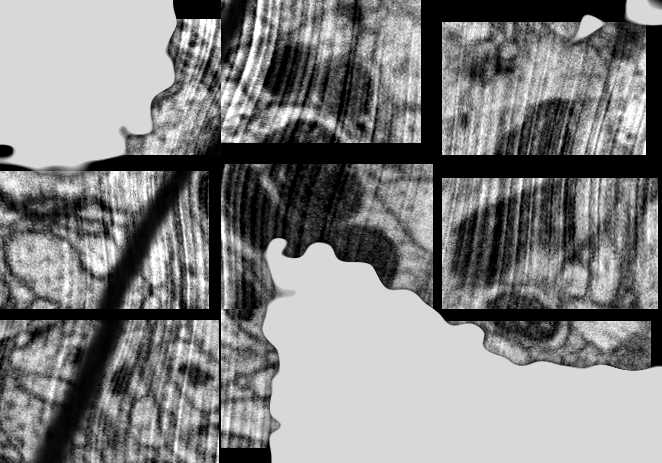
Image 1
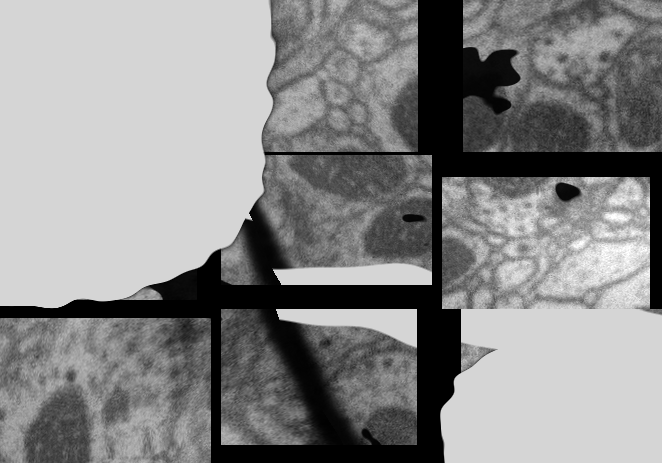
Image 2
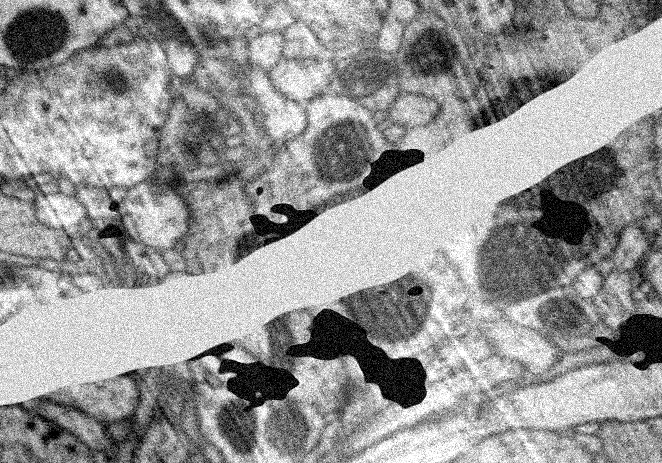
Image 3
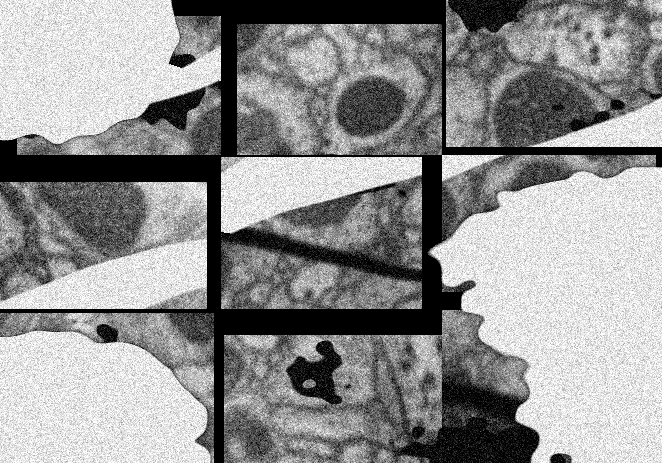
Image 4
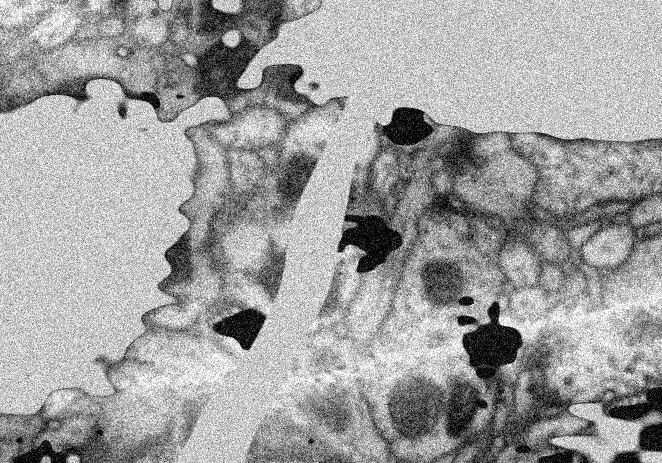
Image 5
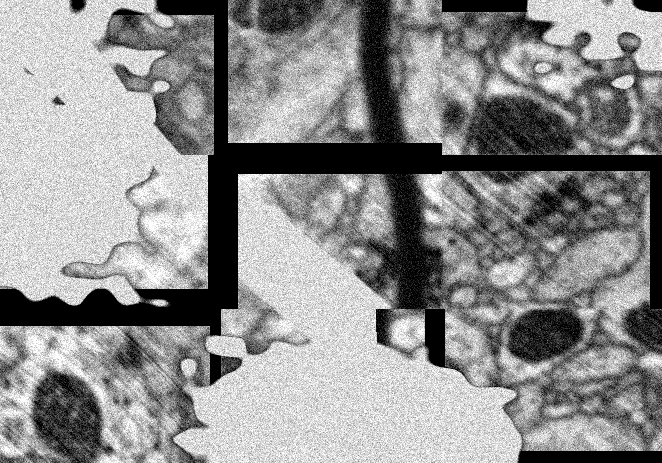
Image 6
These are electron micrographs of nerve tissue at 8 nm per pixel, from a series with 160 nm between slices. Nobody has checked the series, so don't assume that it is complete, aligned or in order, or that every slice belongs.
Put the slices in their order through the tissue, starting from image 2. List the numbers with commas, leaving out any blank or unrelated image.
2, 6, 4, 5, 3, 1

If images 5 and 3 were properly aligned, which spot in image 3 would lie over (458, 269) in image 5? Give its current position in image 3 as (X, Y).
(220, 229)

